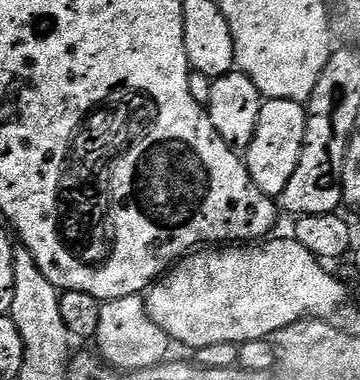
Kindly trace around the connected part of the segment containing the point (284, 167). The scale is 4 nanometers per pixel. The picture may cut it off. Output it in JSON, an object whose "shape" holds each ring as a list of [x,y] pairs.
{"shape":[[[266,100],[260,110],[260,122],[256,122],[256,134],[244,150],[246,169],[256,186],[266,196],[281,197],[288,186],[304,146],[306,110],[297,100]]]}

